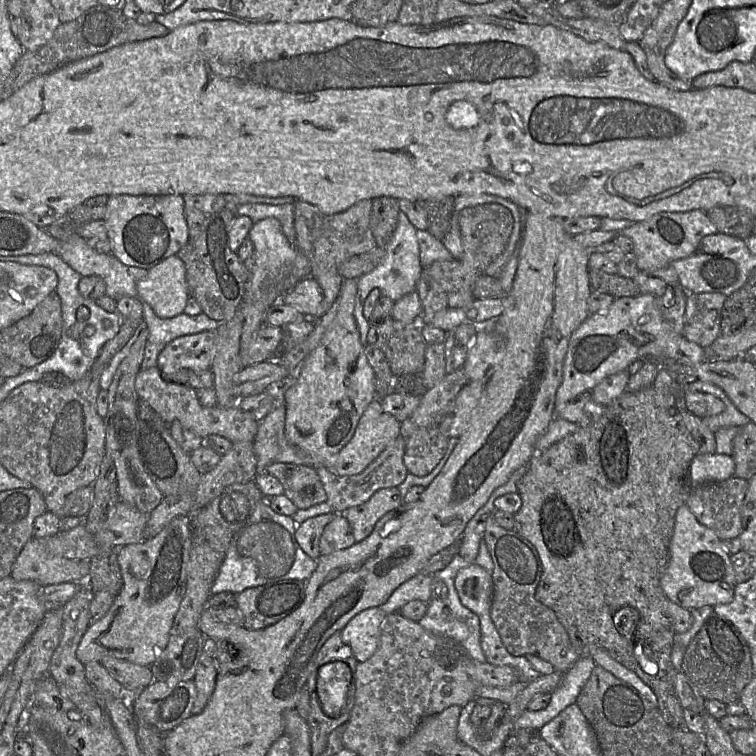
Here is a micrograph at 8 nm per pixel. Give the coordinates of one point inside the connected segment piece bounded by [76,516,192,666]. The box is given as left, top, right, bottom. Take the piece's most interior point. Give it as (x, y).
(136, 628)

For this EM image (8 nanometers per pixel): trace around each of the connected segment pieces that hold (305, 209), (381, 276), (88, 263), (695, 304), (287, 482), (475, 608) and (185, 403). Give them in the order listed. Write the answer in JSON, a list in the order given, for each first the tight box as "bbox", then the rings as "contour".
[{"bbox":[294,200,377,314],"contour":[[[362,200],[344,212],[327,215],[308,202],[294,202],[295,247],[309,260],[311,276],[321,287],[323,314],[330,309],[339,295],[343,280],[339,266],[351,257],[367,253],[377,246],[370,230],[371,208],[372,200]]]},{"bbox":[354,211,422,347],"contour":[[[399,211],[397,227],[385,245],[385,256],[381,263],[371,272],[364,274],[357,280],[357,294],[355,298],[354,318],[360,333],[360,342],[365,347],[368,344],[367,334],[371,327],[370,321],[364,317],[364,303],[369,293],[378,288],[381,294],[389,297],[393,302],[400,300],[404,295],[416,291],[416,285],[422,275],[422,266],[419,259],[419,244],[417,229],[410,223],[407,216]]]},{"bbox":[50,232,148,301],"contour":[[[73,232],[71,236],[64,240],[59,241],[59,247],[56,252],[50,252],[50,253],[56,253],[58,256],[62,258],[62,260],[67,263],[71,268],[73,268],[75,271],[77,271],[81,276],[99,276],[101,277],[106,284],[106,295],[113,298],[114,300],[118,301],[120,298],[124,296],[128,297],[134,297],[138,298],[138,292],[136,289],[136,283],[147,276],[148,270],[145,268],[139,268],[139,267],[133,267],[133,266],[127,266],[120,262],[112,253],[109,254],[102,254],[97,252],[92,246],[91,243],[82,238],[77,233]]]},{"bbox":[683,293,727,348],"contour":[[[687,293],[683,336],[702,348],[720,335],[721,309],[727,296],[721,293]]]},{"bbox":[266,463,327,509],"contour":[[[273,463],[267,466],[266,472],[280,481],[284,495],[297,509],[308,509],[327,500],[316,468],[310,465]]]},{"bbox":[454,563,493,616],"contour":[[[475,563],[460,569],[454,579],[460,602],[477,616],[490,613],[493,596],[491,572]]]},{"bbox":[135,366,258,443],"contour":[[[157,366],[141,369],[136,375],[135,388],[138,397],[147,402],[167,424],[179,421],[182,426],[198,436],[219,435],[232,443],[254,442],[255,440],[258,432],[258,421],[251,413],[244,412],[237,405],[229,408],[222,408],[218,405],[209,408],[204,407],[200,404],[195,389],[163,379]]]}]

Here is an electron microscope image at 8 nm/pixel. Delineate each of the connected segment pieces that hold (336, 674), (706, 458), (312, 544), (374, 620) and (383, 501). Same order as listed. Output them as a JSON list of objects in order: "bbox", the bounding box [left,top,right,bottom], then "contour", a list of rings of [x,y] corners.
[{"bbox":[316,662,351,716],"contour":[[[329,662],[321,666],[317,674],[316,690],[323,712],[338,716],[347,699],[351,670],[345,662]]]},{"bbox":[689,454,735,488],"contour":[[[700,454],[694,456],[689,466],[691,488],[706,482],[726,480],[735,473],[735,462],[731,455]]]},{"bbox":[295,512,336,560],"contour":[[[336,512],[318,515],[296,526],[295,537],[297,543],[309,557],[315,560],[318,560],[320,557],[320,537],[325,526],[329,524],[336,515]]]},{"bbox":[341,607,386,662],"contour":[[[372,607],[355,615],[341,630],[342,642],[351,648],[358,662],[367,661],[377,650],[386,616],[380,607]]]},{"bbox":[340,487,402,542],"contour":[[[397,487],[376,491],[366,502],[340,513],[352,528],[355,542],[366,539],[375,524],[389,511],[398,508],[402,499]]]}]

